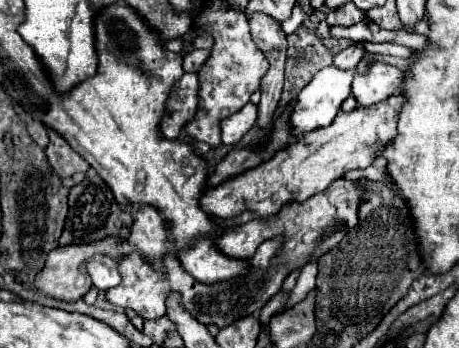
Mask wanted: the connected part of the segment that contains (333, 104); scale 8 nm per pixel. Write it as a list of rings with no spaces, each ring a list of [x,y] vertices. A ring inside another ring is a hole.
[[[372,53],[364,55],[360,59],[360,63],[352,69],[340,69],[336,65],[328,65],[324,69],[320,69],[312,81],[300,91],[298,95],[298,103],[294,107],[294,113],[292,113],[292,129],[294,129],[294,135],[302,135],[306,131],[312,131],[312,129],[318,129],[318,127],[324,127],[324,125],[330,125],[330,121],[336,117],[336,113],[340,111],[340,105],[346,101],[346,97],[350,97],[352,93],[352,79],[356,75],[366,75],[370,71],[370,67],[376,63],[376,57]]]

